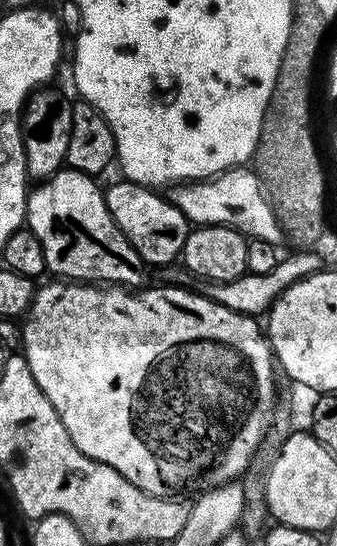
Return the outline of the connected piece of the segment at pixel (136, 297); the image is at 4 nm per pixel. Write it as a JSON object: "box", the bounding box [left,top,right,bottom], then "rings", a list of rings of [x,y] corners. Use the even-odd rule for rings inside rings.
{"box":[22,280,277,498],"rings":[[[48,280],[45,286],[41,285],[35,296],[32,297],[32,303],[28,306],[27,314],[22,318],[22,353],[24,359],[30,364],[30,372],[34,376],[34,380],[38,384],[38,388],[42,388],[42,392],[46,396],[46,400],[50,400],[50,404],[54,404],[54,412],[58,412],[58,416],[62,420],[62,424],[66,428],[66,432],[70,436],[70,440],[74,440],[74,444],[78,448],[78,452],[82,452],[86,456],[90,456],[94,460],[98,460],[102,464],[106,464],[110,468],[114,468],[114,472],[118,472],[130,482],[134,484],[134,488],[140,488],[142,492],[153,494],[159,498],[167,498],[169,496],[183,495],[183,490],[187,486],[206,486],[205,488],[213,488],[221,486],[232,479],[239,479],[244,470],[250,464],[251,457],[254,456],[255,449],[263,437],[266,436],[266,430],[271,422],[271,412],[275,406],[277,396],[277,381],[272,380],[272,366],[274,370],[274,355],[268,344],[268,339],[256,327],[257,319],[247,314],[239,314],[230,308],[226,308],[222,304],[213,302],[211,298],[203,293],[195,294],[192,290],[183,290],[180,286],[152,286],[147,288],[128,289],[115,284],[85,284],[83,282],[73,282],[71,280]]]}

